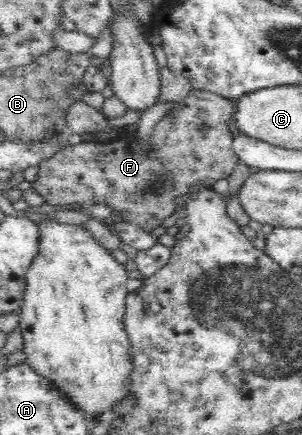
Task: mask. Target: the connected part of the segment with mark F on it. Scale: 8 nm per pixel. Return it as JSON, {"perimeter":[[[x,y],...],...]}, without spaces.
{"perimeter":[[[193,89],[155,124],[152,135],[146,141],[127,134],[126,139],[119,137],[104,143],[68,144],[49,160],[39,164],[33,188],[45,199],[47,205],[105,204],[114,212],[126,213],[121,222],[127,220],[149,233],[177,210],[177,198],[197,192],[201,186],[212,187],[217,181],[228,179],[235,170],[239,158],[233,150],[233,135],[227,125],[233,116],[234,105],[235,101],[208,90]]]}

